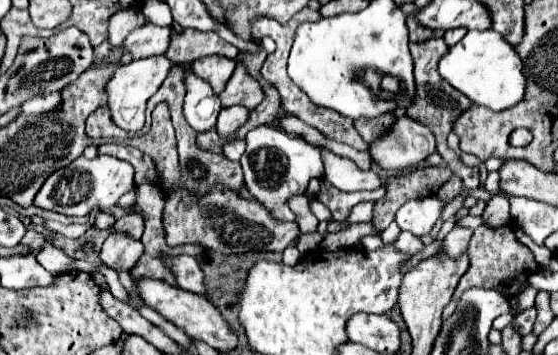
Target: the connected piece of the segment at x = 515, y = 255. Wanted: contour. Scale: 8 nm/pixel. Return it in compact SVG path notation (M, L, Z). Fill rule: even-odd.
M482 226L478 232L478 238L476 238L476 230L474 230L474 236L472 236L470 246L468 246L468 254L470 254L470 270L460 278L460 284L458 284L450 304L444 308L442 312L443 321L454 313L454 306L466 288L484 286L484 288L494 288L504 296L514 296L516 290L528 280L528 276L538 268L534 254L514 238L512 226L502 226L502 228Z

